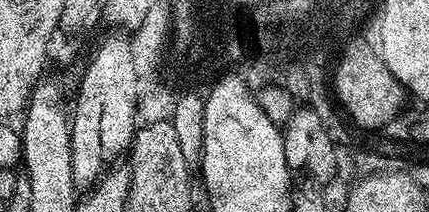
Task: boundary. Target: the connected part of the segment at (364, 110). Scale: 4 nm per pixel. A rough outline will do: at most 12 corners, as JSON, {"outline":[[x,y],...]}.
{"outline":[[376,48],[349,49],[332,75],[350,119],[380,130],[407,90]]}

